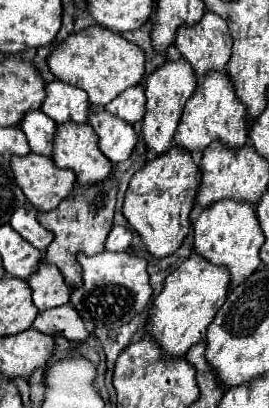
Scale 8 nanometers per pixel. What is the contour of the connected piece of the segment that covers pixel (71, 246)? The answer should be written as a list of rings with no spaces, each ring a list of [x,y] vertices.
[[[109,175],[105,181],[97,181],[93,185],[75,185],[75,189],[59,203],[53,211],[39,211],[37,221],[53,231],[55,239],[47,247],[45,259],[47,263],[53,263],[63,273],[69,287],[81,285],[81,265],[77,263],[75,255],[83,251],[85,255],[97,255],[105,249],[105,239],[113,225],[113,211],[115,211],[115,199],[117,199],[119,183],[113,175]]]

